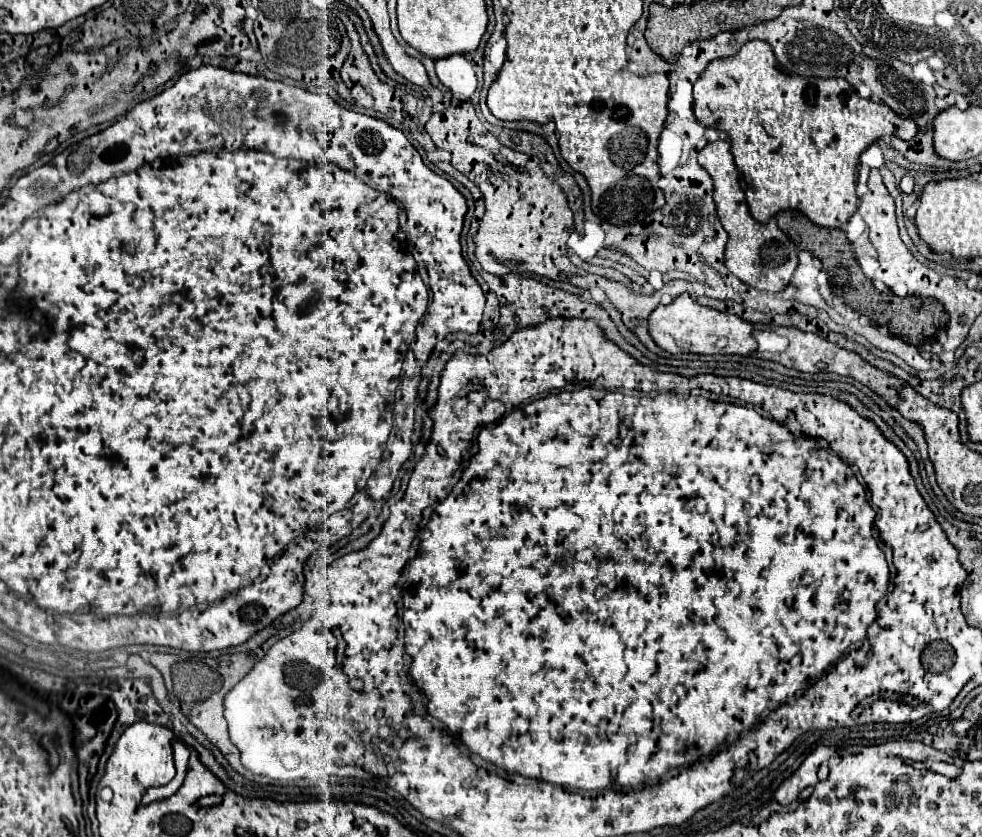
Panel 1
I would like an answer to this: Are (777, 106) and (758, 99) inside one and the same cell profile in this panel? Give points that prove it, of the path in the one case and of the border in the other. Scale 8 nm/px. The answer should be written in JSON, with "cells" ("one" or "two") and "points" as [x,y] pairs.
{"cells":"one","points":[[772,97]]}

